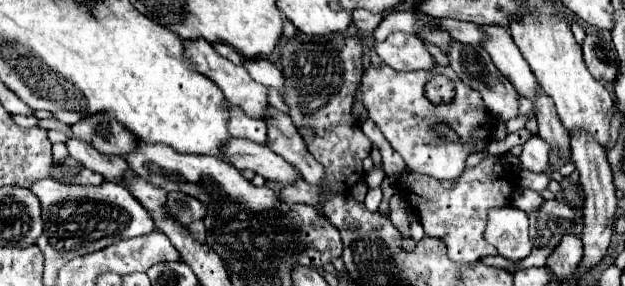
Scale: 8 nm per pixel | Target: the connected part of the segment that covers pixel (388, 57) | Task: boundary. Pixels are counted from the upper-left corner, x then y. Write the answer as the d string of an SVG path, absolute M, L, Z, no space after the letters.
M407 32L389 34L385 42L379 42L375 46L375 50L379 58L395 70L405 70L405 72L431 70L431 66L435 64L433 56L427 52L421 38Z

